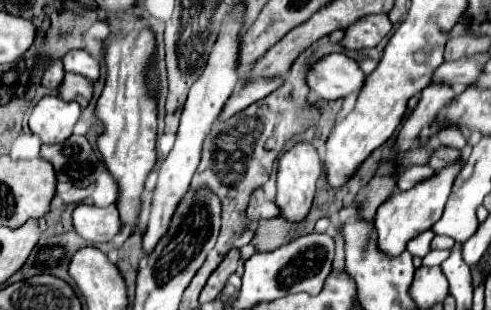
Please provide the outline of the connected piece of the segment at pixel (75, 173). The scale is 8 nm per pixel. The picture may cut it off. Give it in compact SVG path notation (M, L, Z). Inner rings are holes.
M72 135L64 143L56 145L42 145L40 157L54 165L58 181L66 181L76 187L96 183L98 175L106 169L94 147L82 135Z

